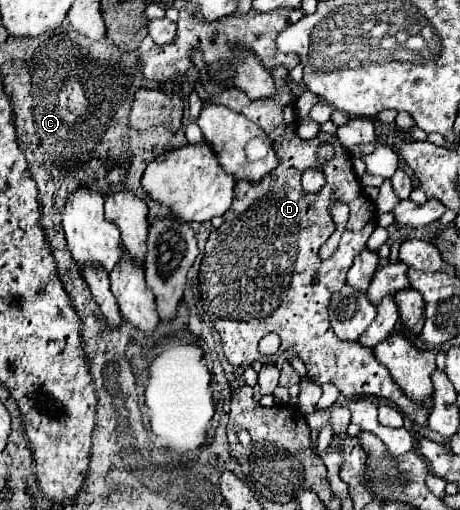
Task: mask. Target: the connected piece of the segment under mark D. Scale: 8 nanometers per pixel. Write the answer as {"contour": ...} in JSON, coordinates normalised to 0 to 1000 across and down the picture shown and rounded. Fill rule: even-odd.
{"contour":[[[613,131],[596,135],[591,143],[600,171],[613,178],[613,186],[604,186],[604,194],[565,194],[565,198],[543,198],[535,190],[535,182],[526,182],[522,175],[504,171],[504,175],[478,175],[474,182],[461,178],[457,182],[457,198],[461,202],[483,202],[491,210],[500,210],[513,222],[526,222],[530,229],[539,229],[543,237],[552,237],[561,249],[574,253],[574,261],[591,273],[591,288],[600,296],[604,308],[604,327],[600,335],[578,347],[565,363],[543,363],[535,355],[517,355],[509,363],[509,398],[504,406],[487,418],[487,441],[465,449],[448,473],[443,484],[443,504],[435,516],[435,535],[439,539],[439,555],[435,555],[435,571],[439,571],[439,586],[448,586],[457,598],[465,598],[465,606],[457,610],[457,625],[465,629],[465,641],[474,645],[478,661],[483,661],[483,684],[487,696],[496,704],[500,716],[517,720],[526,712],[552,712],[552,708],[570,708],[574,700],[561,692],[561,669],[578,657],[578,653],[604,653],[613,673],[604,684],[604,696],[613,696],[617,688],[635,684],[657,700],[657,712],[670,724],[670,735],[691,743],[691,751],[726,751],[748,778],[783,778],[783,775],[822,775],[835,778],[852,790],[865,794],[865,802],[887,814],[896,825],[904,825],[909,833],[926,833],[930,822],[930,802],[922,794],[909,794],[900,786],[891,786],[870,759],[852,747],[843,724],[835,716],[826,716],[813,704],[813,688],[800,680],[787,680],[783,673],[757,673],[757,669],[739,669],[717,633],[713,633],[713,598],[722,586],[722,575],[730,575],[735,567],[748,563],[752,555],[752,535],[774,504],[774,496],[783,488],[796,488],[796,473],[804,465],[804,457],[817,445],[817,410],[813,398],[800,394],[800,386],[787,375],[783,351],[765,331],[765,312],[757,304],[757,296],[739,284],[739,276],[730,276],[730,265],[713,265],[713,261],[691,261],[683,273],[661,276],[643,265],[643,222],[639,222],[639,186],[626,178],[622,167],[622,151],[626,139]],[[704,276],[717,276],[730,292],[730,304],[717,320],[696,324],[687,316],[687,288]],[[670,327],[687,327],[704,339],[709,347],[709,363],[691,375],[691,378],[670,378],[657,371],[652,363],[652,347],[657,335]],[[739,390],[739,398],[757,398],[761,406],[761,429],[757,429],[757,445],[743,457],[739,469],[739,484],[735,492],[713,508],[713,512],[696,512],[691,508],[691,488],[696,480],[730,453],[730,441],[722,433],[717,422],[717,406]],[[683,539],[696,539],[687,555],[678,555]]]}

